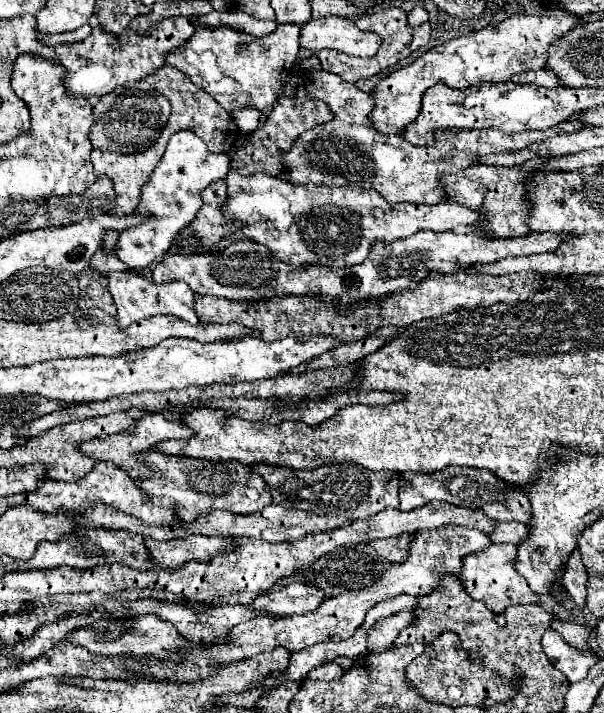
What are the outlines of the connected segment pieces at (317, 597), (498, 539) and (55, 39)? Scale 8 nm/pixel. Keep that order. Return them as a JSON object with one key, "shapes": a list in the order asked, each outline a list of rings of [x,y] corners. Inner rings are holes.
{"shapes":[[[[292,581],[288,583],[288,587],[282,587],[278,591],[268,591],[256,597],[256,603],[252,607],[264,613],[288,615],[288,613],[308,613],[308,609],[316,609],[320,601],[324,601],[322,591],[310,585]]],[[[492,521],[492,533],[486,533],[492,543],[520,543],[528,535],[528,527],[518,521]]],[[[85,24],[79,29],[73,32],[60,33],[55,35],[44,35],[40,31],[36,31],[36,37],[42,41],[42,43],[48,43],[48,45],[56,45],[56,43],[72,43],[72,41],[84,41],[86,37],[91,34],[92,28],[90,25]]]]}

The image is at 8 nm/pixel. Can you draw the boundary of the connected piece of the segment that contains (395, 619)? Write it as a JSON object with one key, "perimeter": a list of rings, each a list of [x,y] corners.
{"perimeter":[[[408,609],[400,611],[396,615],[390,615],[386,619],[376,621],[372,625],[372,629],[370,629],[370,635],[368,635],[368,651],[370,653],[380,653],[380,651],[390,649],[390,645],[398,637],[398,633],[406,625],[410,625],[412,621],[414,621],[414,617],[412,617],[412,613]]]}

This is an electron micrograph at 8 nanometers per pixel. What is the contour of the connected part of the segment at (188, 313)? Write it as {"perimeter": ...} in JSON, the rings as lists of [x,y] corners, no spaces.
{"perimeter":[[[118,271],[108,273],[106,279],[108,279],[108,291],[116,305],[116,321],[120,327],[128,327],[130,323],[144,317],[168,315],[168,313],[176,315],[182,321],[198,323],[198,317],[194,311],[194,293],[192,289],[188,289],[184,281],[168,281],[168,283],[158,285],[158,283],[138,277],[136,273],[118,273]]]}

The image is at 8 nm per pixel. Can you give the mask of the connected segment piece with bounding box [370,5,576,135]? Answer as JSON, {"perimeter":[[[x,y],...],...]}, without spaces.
{"perimeter":[[[548,5],[546,13],[540,15],[512,15],[504,19],[496,27],[484,27],[460,39],[446,41],[438,47],[432,47],[428,53],[418,57],[412,65],[406,65],[386,79],[380,81],[374,89],[374,109],[370,121],[380,133],[392,135],[400,133],[404,125],[412,123],[420,113],[420,99],[422,93],[438,83],[444,81],[450,87],[464,89],[468,85],[480,85],[484,81],[510,81],[514,73],[522,71],[538,71],[546,65],[548,45],[552,41],[566,35],[576,25],[576,17],[566,13],[562,7]]]}

